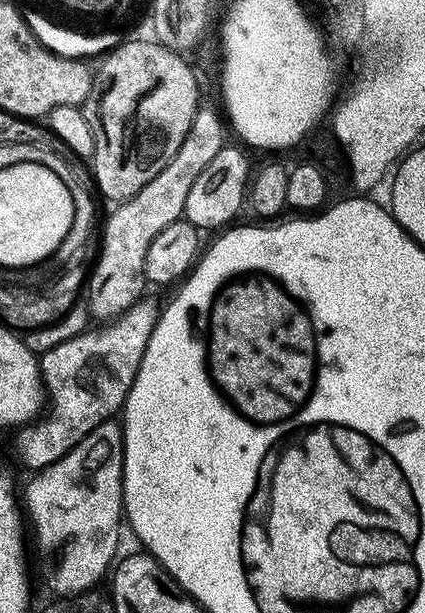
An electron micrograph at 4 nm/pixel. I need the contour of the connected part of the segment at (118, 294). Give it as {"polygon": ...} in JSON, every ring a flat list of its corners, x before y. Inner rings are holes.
{"polygon":[[198,107,195,118,191,122,191,130,187,138,183,138,183,146,135,194,130,200,120,201,117,208,109,216,105,224,105,237,101,240,101,257,97,260,97,269,93,277,87,280,87,292,89,288,89,304,87,311,94,321,108,322,116,320,138,300,142,299,147,281,144,272,144,260,147,258,148,247,152,240,167,226,171,226,176,220,182,219,185,214,187,194,191,194,191,186,195,186,195,178,207,170,211,158,219,154,221,148,226,147,225,132,227,124,222,113,213,108],[218,112,218,113,217,113]]}

